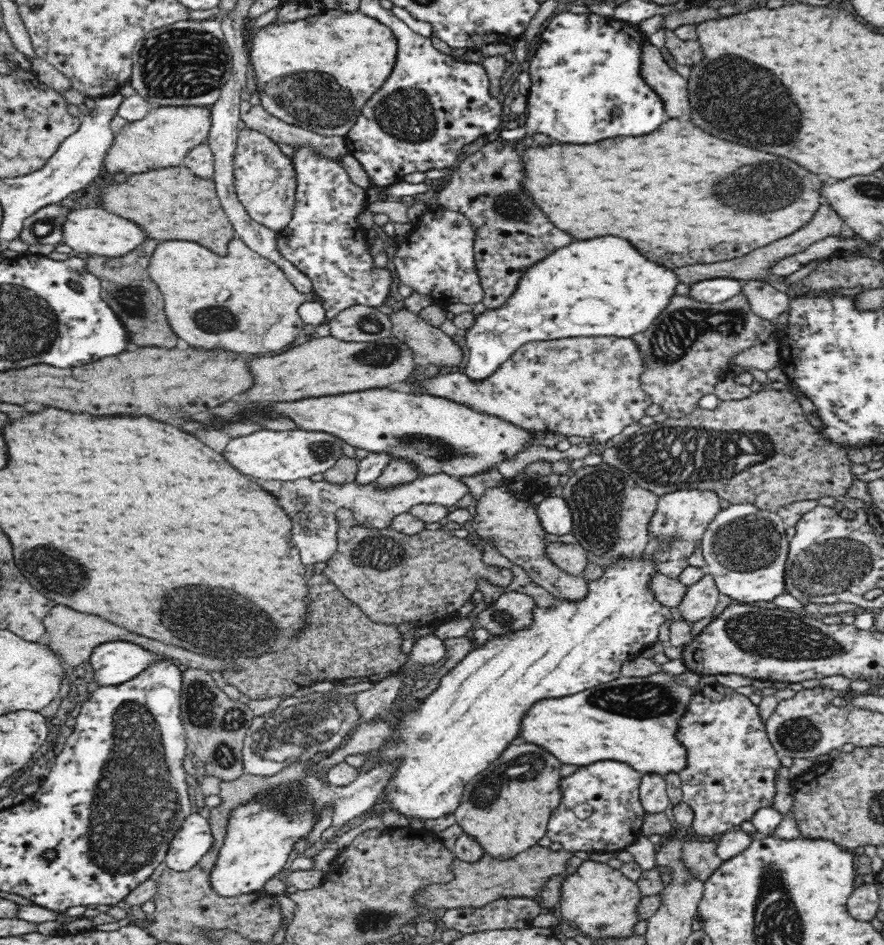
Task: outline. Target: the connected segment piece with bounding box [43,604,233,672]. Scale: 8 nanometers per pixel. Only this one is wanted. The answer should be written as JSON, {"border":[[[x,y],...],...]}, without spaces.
{"border":[[[62,604],[52,605],[48,614],[43,618],[43,625],[45,626],[46,632],[44,641],[50,648],[54,649],[54,651],[58,651],[58,653],[62,655],[63,660],[68,662],[70,666],[82,664],[84,660],[91,656],[92,650],[94,650],[96,646],[106,644],[106,642],[118,642],[118,640],[121,640],[122,642],[131,642],[132,644],[141,646],[161,658],[170,659],[177,663],[185,663],[194,668],[203,668],[205,671],[208,669],[216,669],[221,672],[222,669],[231,669],[233,667],[233,663],[230,663],[226,657],[213,657],[213,659],[211,659],[205,655],[196,655],[192,651],[180,648],[179,646],[169,645],[168,643],[146,638],[145,635],[136,634],[131,630],[126,630],[117,624],[108,622],[101,616],[81,613]]]}

